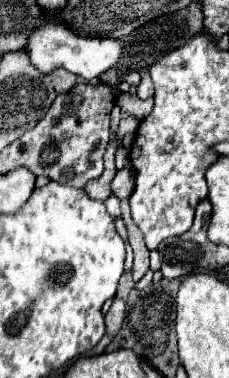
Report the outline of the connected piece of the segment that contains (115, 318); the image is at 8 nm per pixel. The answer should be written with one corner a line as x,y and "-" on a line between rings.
114,296
114,302
106,314
106,330
108,334
116,334
122,326
122,320
124,320
124,300

